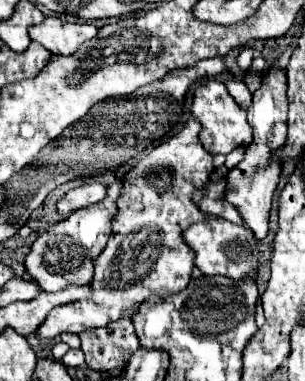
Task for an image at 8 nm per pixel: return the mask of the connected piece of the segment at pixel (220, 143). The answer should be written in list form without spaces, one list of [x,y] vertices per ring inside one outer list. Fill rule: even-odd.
[[[210,80],[204,86],[194,90],[194,98],[192,98],[192,116],[196,116],[202,124],[200,130],[200,142],[202,146],[212,154],[230,154],[232,150],[236,150],[238,146],[250,146],[252,144],[252,128],[246,120],[246,110],[242,110],[234,98],[230,98],[230,94],[226,92],[224,84],[218,80]]]

